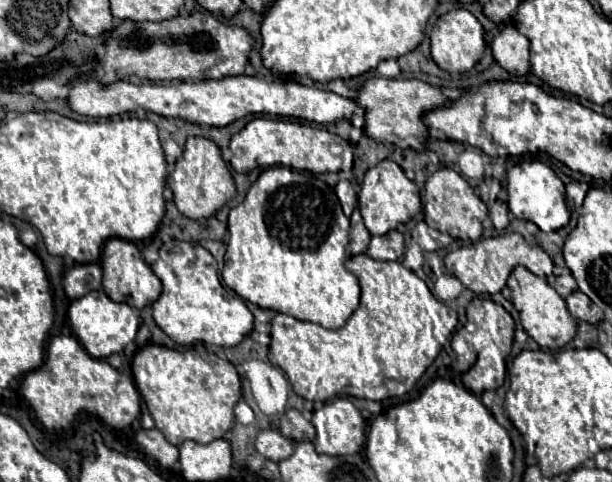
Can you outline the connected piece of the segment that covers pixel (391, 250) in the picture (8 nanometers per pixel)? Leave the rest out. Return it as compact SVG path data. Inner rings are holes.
M389 231L373 237L367 255L377 261L399 261L403 257L403 235L399 231Z

